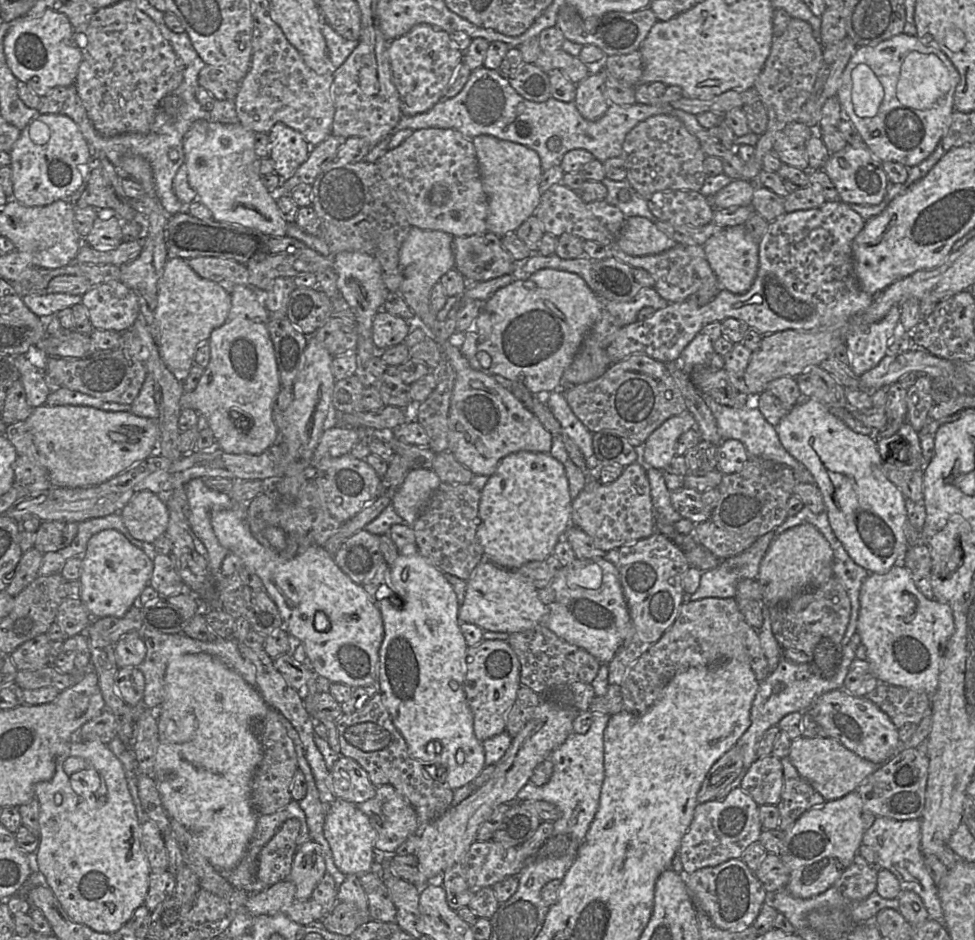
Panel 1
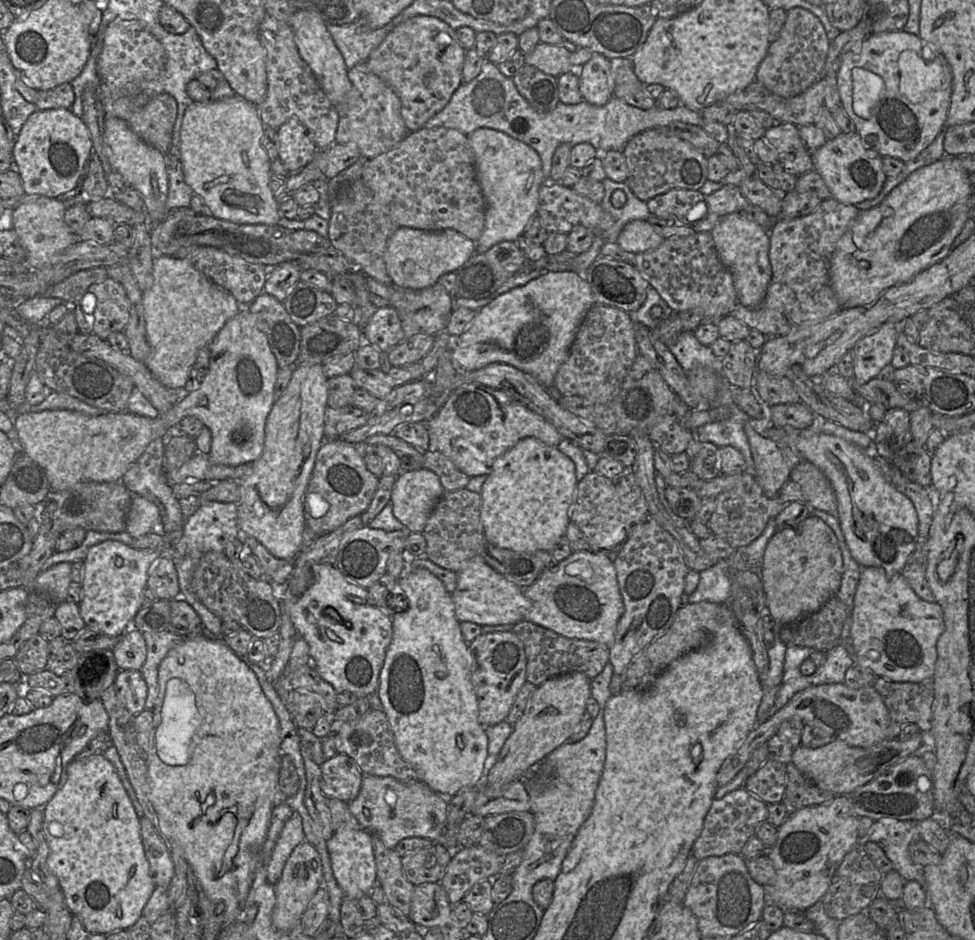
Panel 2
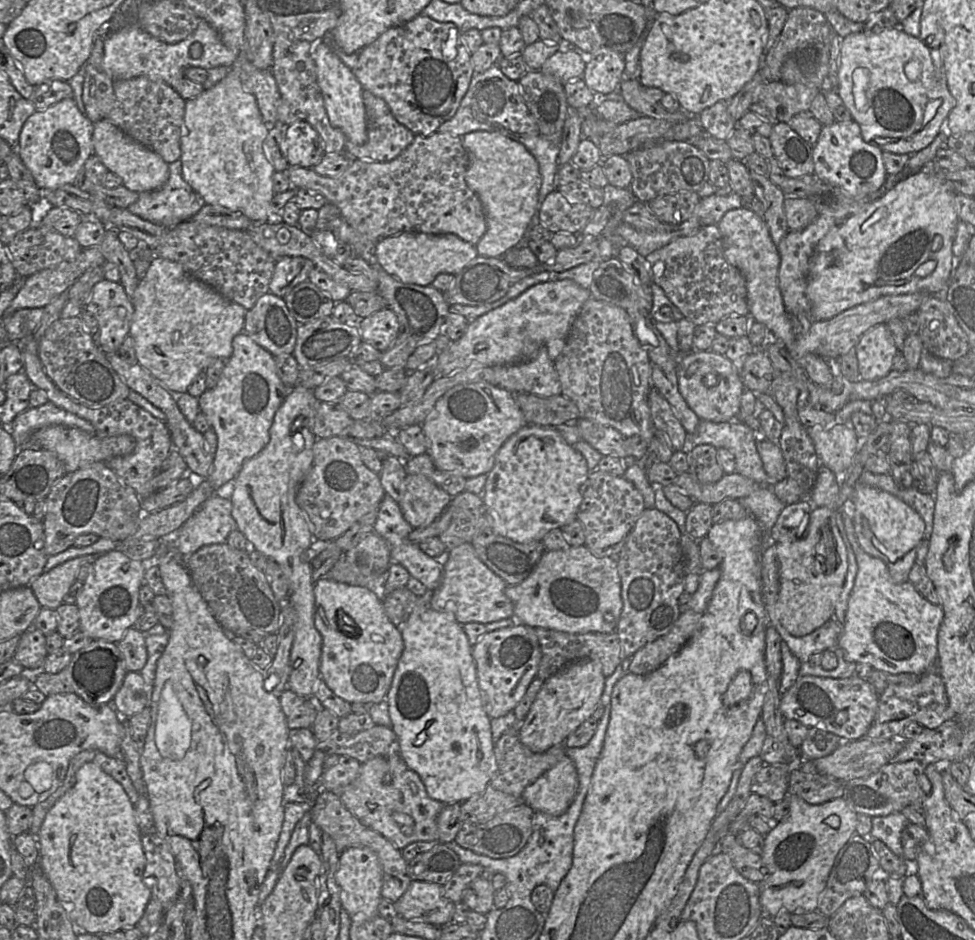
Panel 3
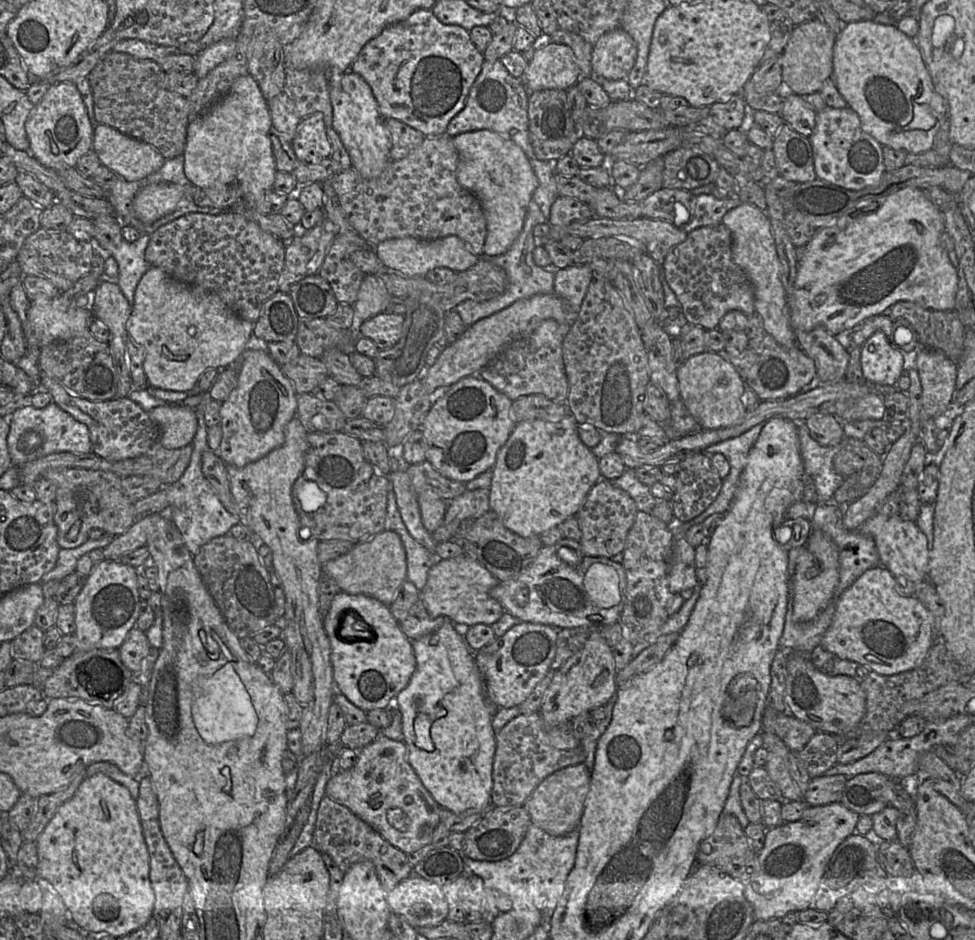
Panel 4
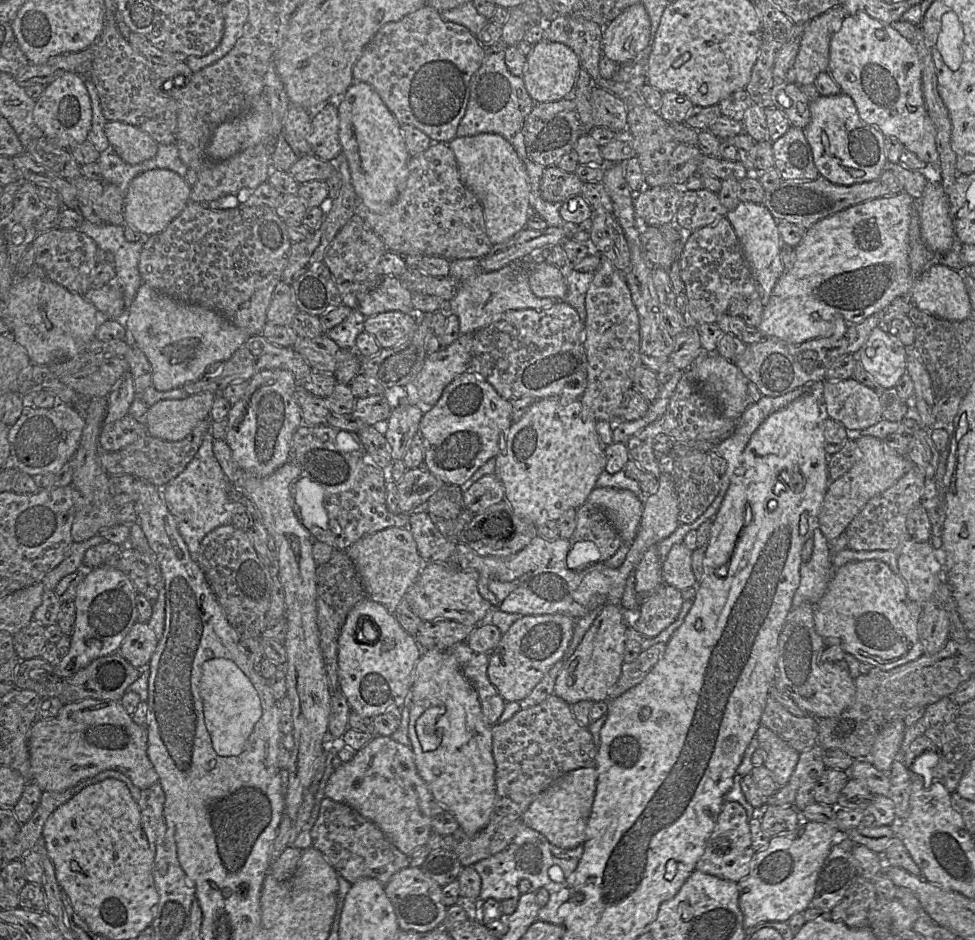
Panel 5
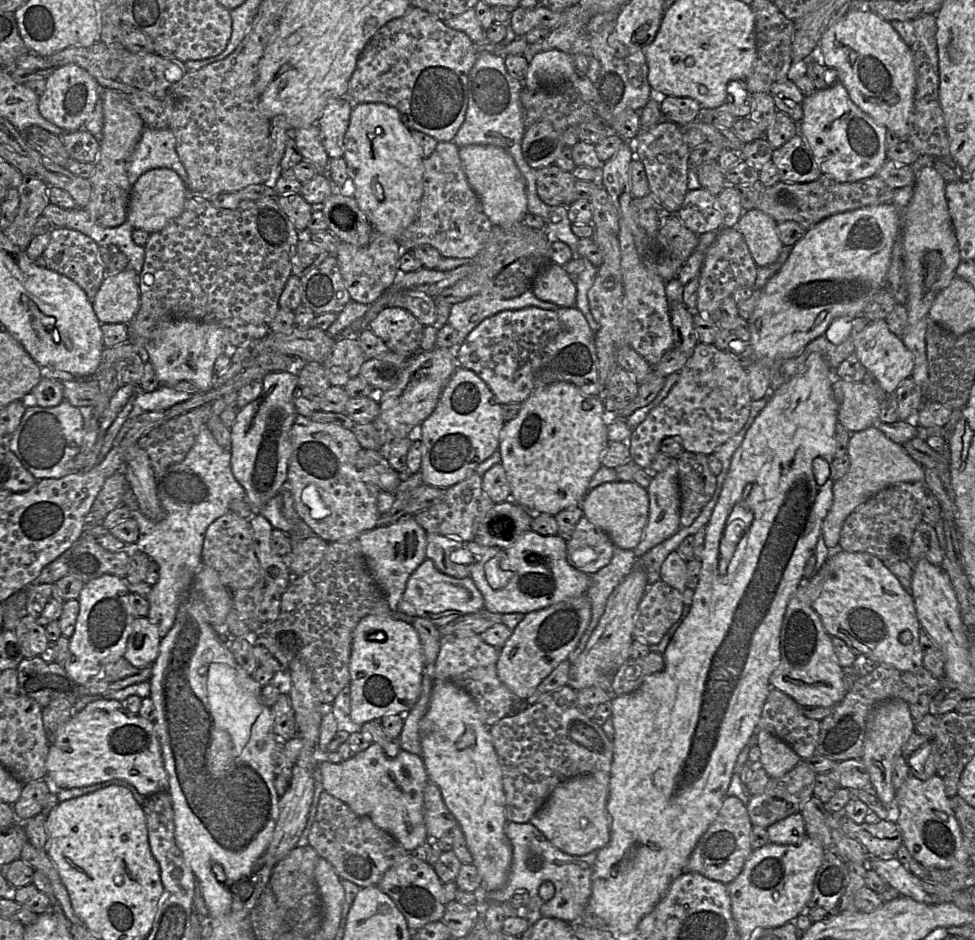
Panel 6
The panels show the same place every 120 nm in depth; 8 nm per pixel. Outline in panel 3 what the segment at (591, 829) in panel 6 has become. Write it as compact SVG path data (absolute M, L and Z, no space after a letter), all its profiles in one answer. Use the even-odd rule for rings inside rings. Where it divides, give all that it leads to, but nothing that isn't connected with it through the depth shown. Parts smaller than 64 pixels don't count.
M564 756L524 789L522 799L534 812L559 816L565 813L574 801L578 787L576 766L569 757Z

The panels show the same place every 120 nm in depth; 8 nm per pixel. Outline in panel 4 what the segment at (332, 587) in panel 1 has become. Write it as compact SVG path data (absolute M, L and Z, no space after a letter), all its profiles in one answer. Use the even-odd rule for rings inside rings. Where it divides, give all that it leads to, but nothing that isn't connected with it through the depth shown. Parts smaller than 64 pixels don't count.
M340 591L323 616L323 627L330 642L330 661L336 690L365 713L374 709L388 710L398 693L407 686L416 668L412 641L400 629L389 606L367 595ZM347 612L362 628L357 632L366 630L368 635L370 631L371 638L352 638L352 634L339 631Z

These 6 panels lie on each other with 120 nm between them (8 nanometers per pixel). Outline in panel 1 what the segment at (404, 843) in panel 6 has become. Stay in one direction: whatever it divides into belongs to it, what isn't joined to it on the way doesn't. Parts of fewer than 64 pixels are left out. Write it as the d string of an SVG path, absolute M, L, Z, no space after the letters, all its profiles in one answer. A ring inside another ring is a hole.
M385 784L377 787L372 798L355 805L368 817L371 826L376 831L374 849L377 857L394 855L400 844L421 830L415 809L392 785Z

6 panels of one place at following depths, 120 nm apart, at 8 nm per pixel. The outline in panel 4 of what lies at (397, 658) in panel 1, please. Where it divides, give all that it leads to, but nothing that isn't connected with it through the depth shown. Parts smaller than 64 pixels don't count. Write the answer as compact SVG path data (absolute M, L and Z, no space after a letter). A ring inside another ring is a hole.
M448 620L439 628L439 630L412 641L412 647L416 659L416 668L407 686L396 696L394 706L400 711L402 717L402 733L404 736L404 743L407 746L407 761L424 787L431 794L432 798L440 807L456 814L465 811L477 811L475 814L483 815L488 808L492 807L490 797L493 785L492 766L496 750L496 740L495 732L492 728L492 713L484 695L483 679L477 668L474 652L468 647L464 639L464 635L468 628L469 627L465 625L456 625L455 628L455 624Z

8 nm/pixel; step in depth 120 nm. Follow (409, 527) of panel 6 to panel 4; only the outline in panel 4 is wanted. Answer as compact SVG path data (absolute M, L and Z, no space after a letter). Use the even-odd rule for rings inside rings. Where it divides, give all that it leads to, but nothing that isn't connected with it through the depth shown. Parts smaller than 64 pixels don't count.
M384 530L355 544L346 554L322 564L322 571L333 578L342 591L367 595L389 606L397 589L407 579L405 548L396 532Z

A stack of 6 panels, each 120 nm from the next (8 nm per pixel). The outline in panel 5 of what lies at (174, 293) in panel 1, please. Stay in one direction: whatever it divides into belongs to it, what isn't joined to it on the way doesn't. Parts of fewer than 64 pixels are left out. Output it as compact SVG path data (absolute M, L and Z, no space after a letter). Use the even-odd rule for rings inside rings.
M145 283L138 288L136 297L123 318L123 324L128 330L131 342L148 359L152 369L152 386L158 391L181 388L186 383L199 380L209 365L230 359L249 337L244 330L236 327L216 311L197 304L180 302Z

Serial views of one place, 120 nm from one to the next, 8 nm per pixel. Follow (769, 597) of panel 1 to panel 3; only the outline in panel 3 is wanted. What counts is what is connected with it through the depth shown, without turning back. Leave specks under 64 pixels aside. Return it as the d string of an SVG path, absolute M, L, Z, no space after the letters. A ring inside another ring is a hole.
M817 507L810 513L807 532L790 543L775 543L779 561L777 617L787 632L802 637L820 628L834 616L848 569L846 546L835 523L835 513Z

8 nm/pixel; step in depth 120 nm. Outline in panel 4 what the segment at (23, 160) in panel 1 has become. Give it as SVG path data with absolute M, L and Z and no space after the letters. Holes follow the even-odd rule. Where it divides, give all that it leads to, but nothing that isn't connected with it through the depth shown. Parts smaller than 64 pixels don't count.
M63 81L52 84L30 111L25 131L29 149L42 165L56 171L75 167L79 157L91 149L93 137L86 107L75 83Z

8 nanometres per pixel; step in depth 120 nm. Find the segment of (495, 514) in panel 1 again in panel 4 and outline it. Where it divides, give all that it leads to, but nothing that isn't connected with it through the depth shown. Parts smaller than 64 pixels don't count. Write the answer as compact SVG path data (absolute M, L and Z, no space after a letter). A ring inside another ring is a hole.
M571 413L557 422L540 419L517 423L506 443L497 453L489 487L489 505L504 526L521 537L540 536L577 515L591 488L603 478L599 459L579 437L579 424Z

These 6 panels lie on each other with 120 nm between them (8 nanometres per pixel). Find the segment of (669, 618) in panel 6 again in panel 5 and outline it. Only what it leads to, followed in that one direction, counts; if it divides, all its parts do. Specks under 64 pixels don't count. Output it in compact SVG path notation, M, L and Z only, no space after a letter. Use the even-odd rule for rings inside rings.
M664 584L641 602L639 610L624 610L624 617L628 627L633 627L645 638L652 638L676 620L683 602L681 591Z

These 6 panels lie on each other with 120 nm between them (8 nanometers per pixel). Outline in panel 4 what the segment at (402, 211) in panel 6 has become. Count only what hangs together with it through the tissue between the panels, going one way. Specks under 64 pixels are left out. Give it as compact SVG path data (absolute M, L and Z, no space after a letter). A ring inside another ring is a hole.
M325 70L325 77L329 83L333 129L348 152L352 167L364 179L377 178L391 162L391 139L371 87L360 75L352 71Z

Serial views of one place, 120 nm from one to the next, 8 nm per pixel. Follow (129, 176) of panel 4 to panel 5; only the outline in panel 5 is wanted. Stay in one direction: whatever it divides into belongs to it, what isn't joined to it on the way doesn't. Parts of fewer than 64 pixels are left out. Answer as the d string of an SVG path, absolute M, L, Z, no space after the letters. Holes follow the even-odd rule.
M107 120L104 132L117 155L129 164L137 164L153 157L157 142L140 128L118 120Z

